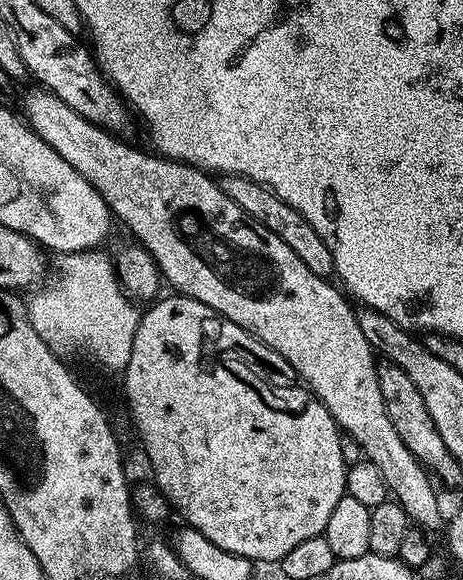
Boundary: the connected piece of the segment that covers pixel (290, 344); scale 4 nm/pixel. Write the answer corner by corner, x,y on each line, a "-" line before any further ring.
36,89
27,91
21,102
27,125
44,142
51,144
51,148
55,148
55,152
59,152
59,156
79,172
79,176
88,180
99,196
103,196
114,219
120,225
122,222
153,257
162,279
168,285
170,282
178,295
207,304
207,308
239,324
239,328
255,335
260,342
267,344
267,348
279,352
279,356
291,364
298,379
312,390
327,412
331,412
338,427
359,440
362,455
379,468
386,491
405,509
410,523
419,523
432,532
441,522
441,502
433,487
434,479
399,438
387,416
379,390
378,363
373,362
375,351
367,344
367,336
363,336
359,328
357,311
352,305
349,307
350,299
329,278
315,276
315,272
311,272
311,268
307,268
307,264
303,264
303,260
299,260
299,256
295,256
295,252
291,252
275,232
263,228
263,224
243,212
235,200
223,193
206,171
169,156
158,156
153,152
144,154
139,147
120,142
117,139
120,137
79,116
75,108
67,108
67,104
51,91

